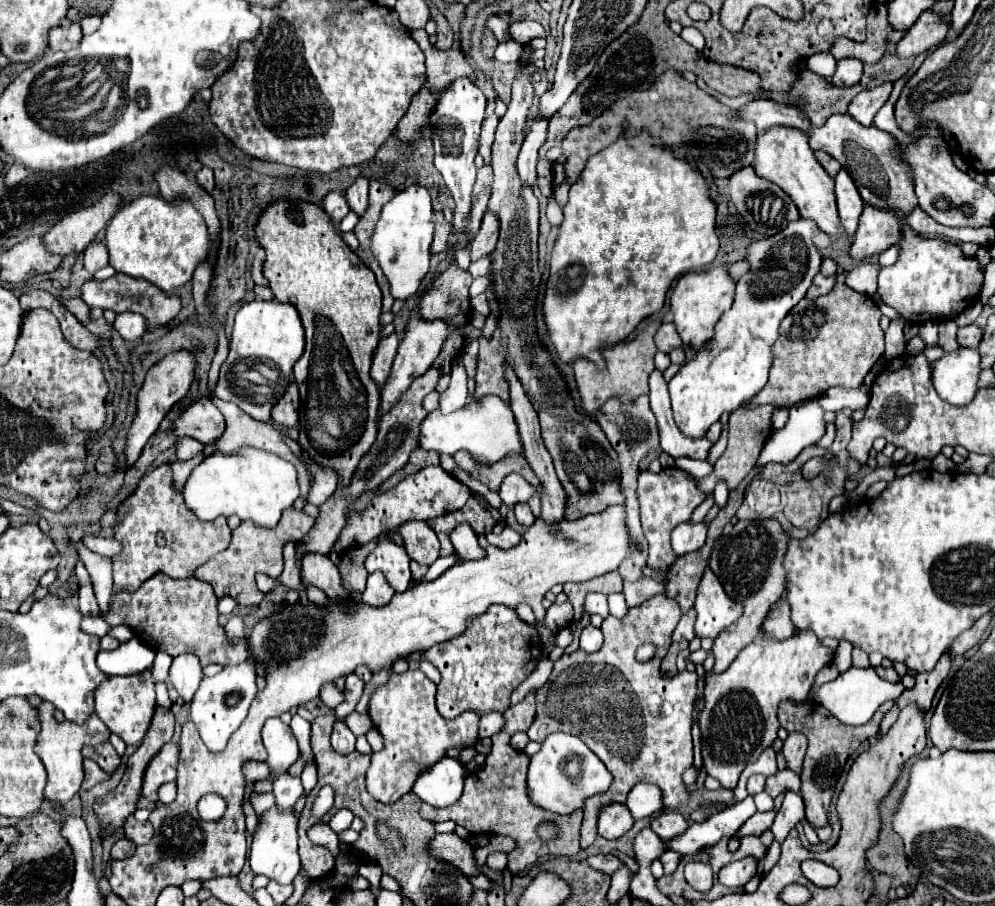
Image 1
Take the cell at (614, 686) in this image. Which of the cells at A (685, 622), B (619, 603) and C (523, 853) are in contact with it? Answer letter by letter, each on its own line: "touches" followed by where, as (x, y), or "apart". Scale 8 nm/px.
A: touches (674, 628)
B: touches (618, 618)
C: touches (580, 829)

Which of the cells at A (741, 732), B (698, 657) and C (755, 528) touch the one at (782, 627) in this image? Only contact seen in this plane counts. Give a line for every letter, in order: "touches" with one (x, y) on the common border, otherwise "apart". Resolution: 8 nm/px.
A: touches (773, 635)
B: apart
C: touches (769, 611)

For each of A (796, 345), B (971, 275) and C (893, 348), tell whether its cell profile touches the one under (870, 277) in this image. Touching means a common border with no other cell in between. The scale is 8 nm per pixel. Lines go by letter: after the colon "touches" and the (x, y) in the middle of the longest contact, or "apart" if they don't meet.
A: touches (857, 291)
B: touches (877, 279)
C: apart

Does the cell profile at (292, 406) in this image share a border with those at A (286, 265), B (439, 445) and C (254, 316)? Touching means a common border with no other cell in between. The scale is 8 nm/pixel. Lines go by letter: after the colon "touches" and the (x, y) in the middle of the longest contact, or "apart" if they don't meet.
A: touches (299, 401)
B: apart
C: touches (278, 400)

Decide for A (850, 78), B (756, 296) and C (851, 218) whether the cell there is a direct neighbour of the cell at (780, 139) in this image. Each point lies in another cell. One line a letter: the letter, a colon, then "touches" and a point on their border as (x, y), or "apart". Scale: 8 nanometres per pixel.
A: apart
B: touches (812, 221)
C: touches (837, 208)

